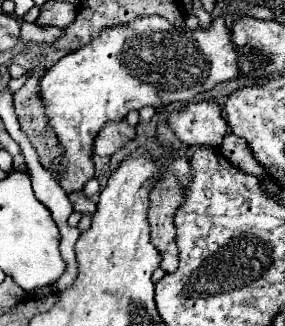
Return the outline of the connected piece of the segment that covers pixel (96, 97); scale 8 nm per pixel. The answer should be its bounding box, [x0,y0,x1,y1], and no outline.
[40,16,238,194]

